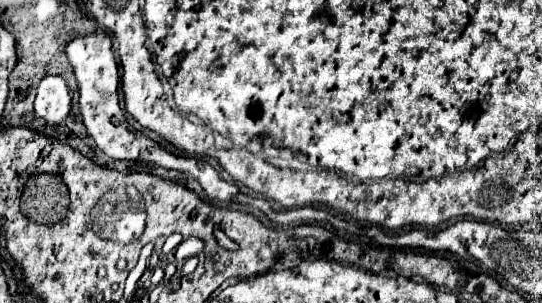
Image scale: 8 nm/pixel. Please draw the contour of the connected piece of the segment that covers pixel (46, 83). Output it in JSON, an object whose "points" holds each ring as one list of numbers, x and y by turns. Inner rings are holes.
{"points":[[46,76,38,84,34,110,36,110,36,116,48,122,60,124,70,114,70,102,72,102,72,96,68,92,66,82,60,76]]}

